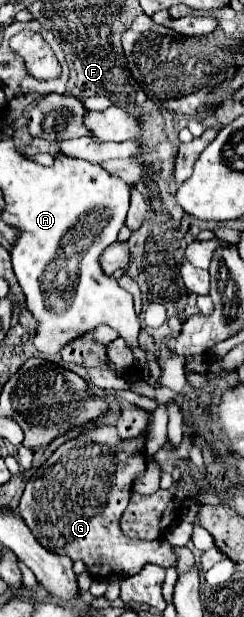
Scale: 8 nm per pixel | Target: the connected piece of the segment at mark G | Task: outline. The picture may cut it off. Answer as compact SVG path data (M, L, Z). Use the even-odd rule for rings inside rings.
M95 425L79 437L65 441L27 481L19 501L19 513L35 539L51 553L83 559L93 577L111 573L135 575L143 565L175 565L175 553L167 539L131 541L119 529L121 509L131 497L133 479L145 471L145 435L137 439L115 437L113 427Z

